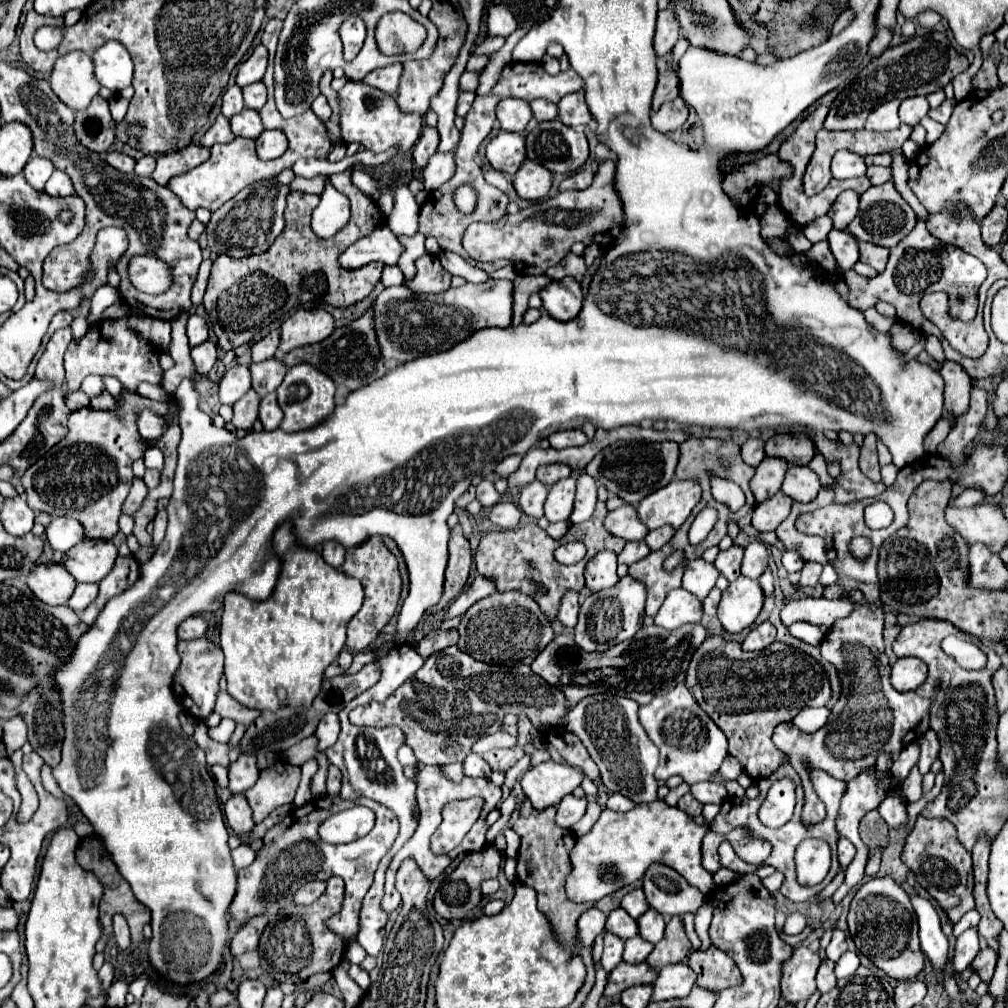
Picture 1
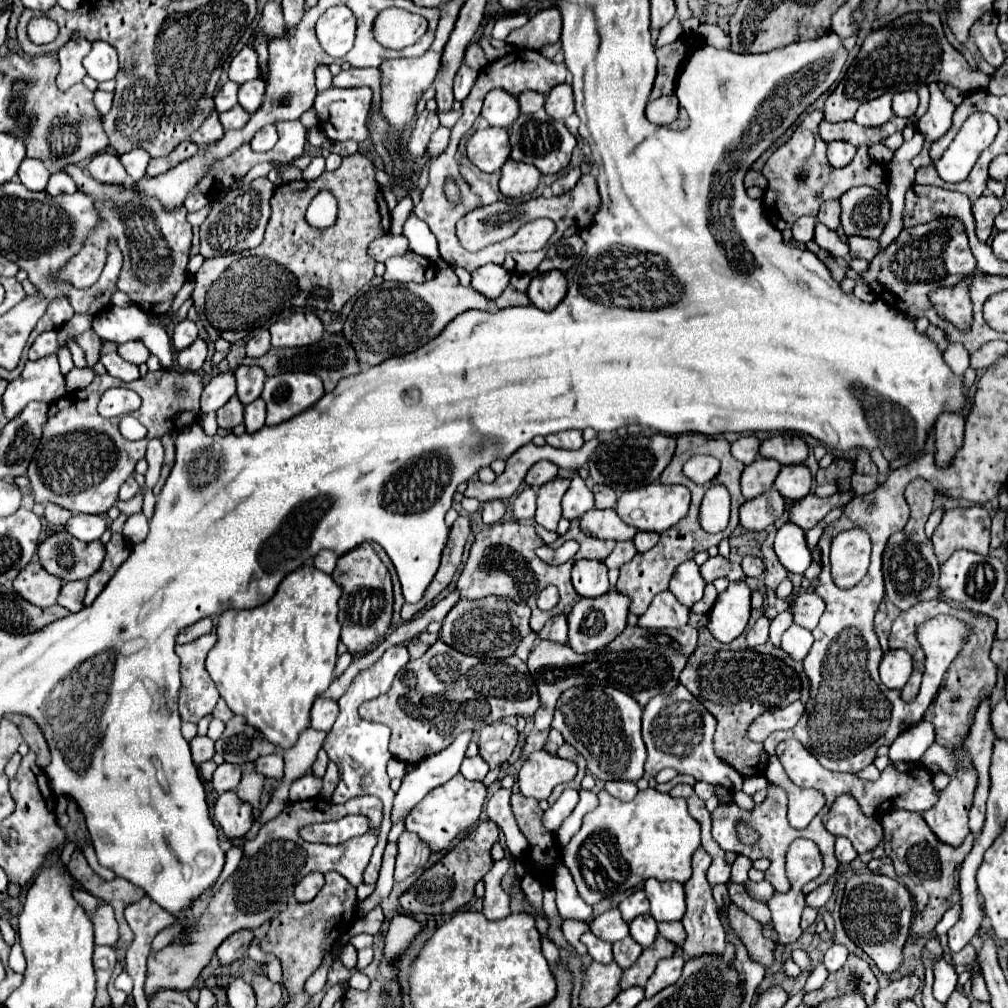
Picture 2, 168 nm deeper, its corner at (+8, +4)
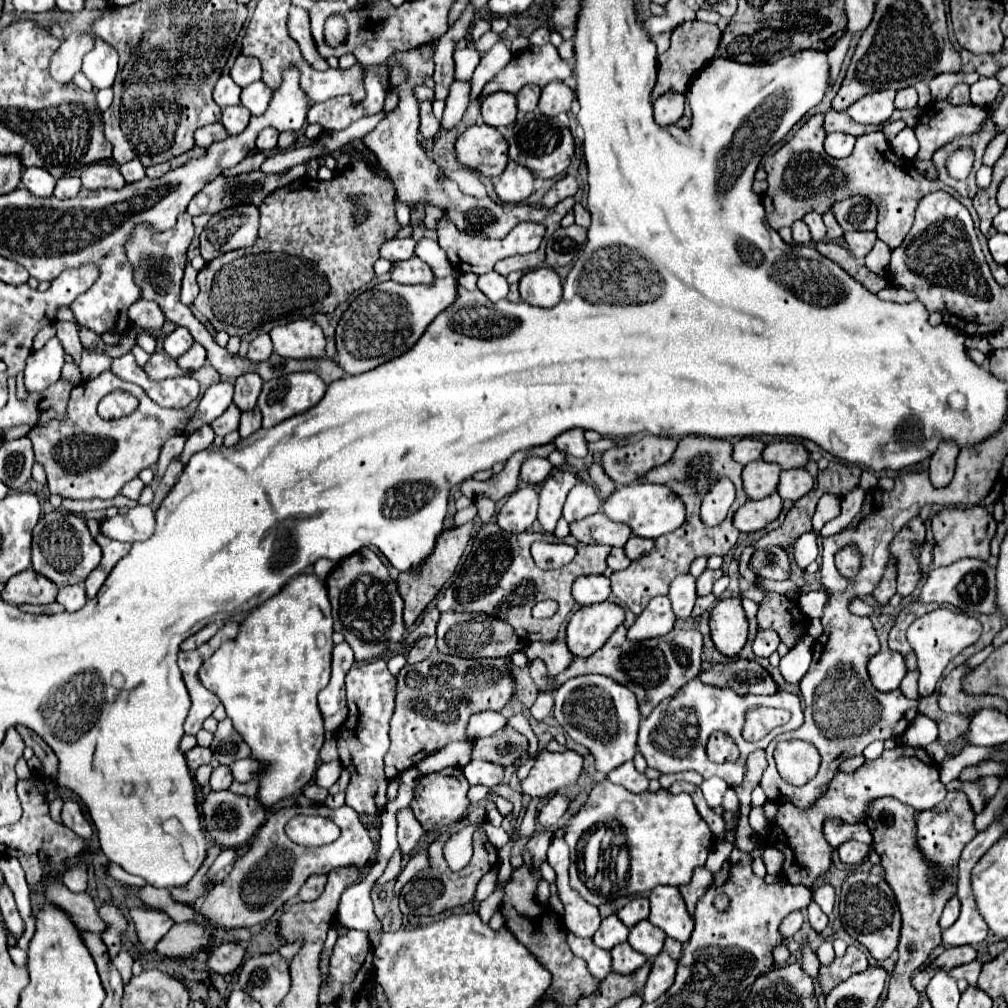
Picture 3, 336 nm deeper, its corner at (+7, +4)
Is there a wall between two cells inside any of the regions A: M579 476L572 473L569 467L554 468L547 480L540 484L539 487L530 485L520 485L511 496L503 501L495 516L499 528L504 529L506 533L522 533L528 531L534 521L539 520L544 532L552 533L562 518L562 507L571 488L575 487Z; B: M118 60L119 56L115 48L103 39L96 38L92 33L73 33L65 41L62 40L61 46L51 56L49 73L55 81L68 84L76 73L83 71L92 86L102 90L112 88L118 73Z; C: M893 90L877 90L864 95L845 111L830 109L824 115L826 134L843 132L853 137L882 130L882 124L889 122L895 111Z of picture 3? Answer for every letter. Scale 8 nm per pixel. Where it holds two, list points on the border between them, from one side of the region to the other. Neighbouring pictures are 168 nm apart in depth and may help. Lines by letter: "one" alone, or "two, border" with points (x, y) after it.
A: two, border (537, 487), (537, 503), (537, 519)
B: two, border (96, 38), (94, 45), (82, 57), (82, 70)
C: two, border (847, 110), (846, 112), (856, 122), (881, 124)

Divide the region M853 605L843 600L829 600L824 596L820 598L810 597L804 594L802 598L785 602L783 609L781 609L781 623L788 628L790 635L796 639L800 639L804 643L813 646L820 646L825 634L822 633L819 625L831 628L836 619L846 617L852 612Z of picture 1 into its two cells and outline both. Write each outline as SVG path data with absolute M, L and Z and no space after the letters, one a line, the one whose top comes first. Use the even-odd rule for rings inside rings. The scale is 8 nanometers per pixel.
M804 594L800 599L785 602L781 609L781 623L786 627L797 622L806 622L831 628L836 619L849 615L852 608L853 605L843 600L829 600L824 596L815 598Z
M797 622L793 625L789 625L788 631L790 635L796 639L800 639L804 643L813 646L820 646L825 634L822 633L818 626L808 624L806 622Z

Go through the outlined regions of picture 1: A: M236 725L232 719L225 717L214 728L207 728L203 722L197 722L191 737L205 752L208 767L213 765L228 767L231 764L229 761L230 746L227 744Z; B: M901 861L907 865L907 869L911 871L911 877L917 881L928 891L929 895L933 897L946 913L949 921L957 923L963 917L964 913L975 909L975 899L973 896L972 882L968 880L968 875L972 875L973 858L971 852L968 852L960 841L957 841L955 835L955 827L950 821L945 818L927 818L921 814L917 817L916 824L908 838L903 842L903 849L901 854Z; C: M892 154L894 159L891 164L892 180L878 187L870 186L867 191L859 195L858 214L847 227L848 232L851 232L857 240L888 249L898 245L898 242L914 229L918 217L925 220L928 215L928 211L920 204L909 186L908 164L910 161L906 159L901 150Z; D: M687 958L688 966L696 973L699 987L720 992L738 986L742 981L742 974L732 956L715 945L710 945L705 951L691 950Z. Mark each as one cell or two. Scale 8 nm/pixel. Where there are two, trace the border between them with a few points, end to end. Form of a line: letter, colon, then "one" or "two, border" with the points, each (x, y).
A: two, border (208, 728), (206, 731), (211, 738), (226, 744)
B: one
C: two, border (892, 180), (900, 195), (918, 216)
D: one

